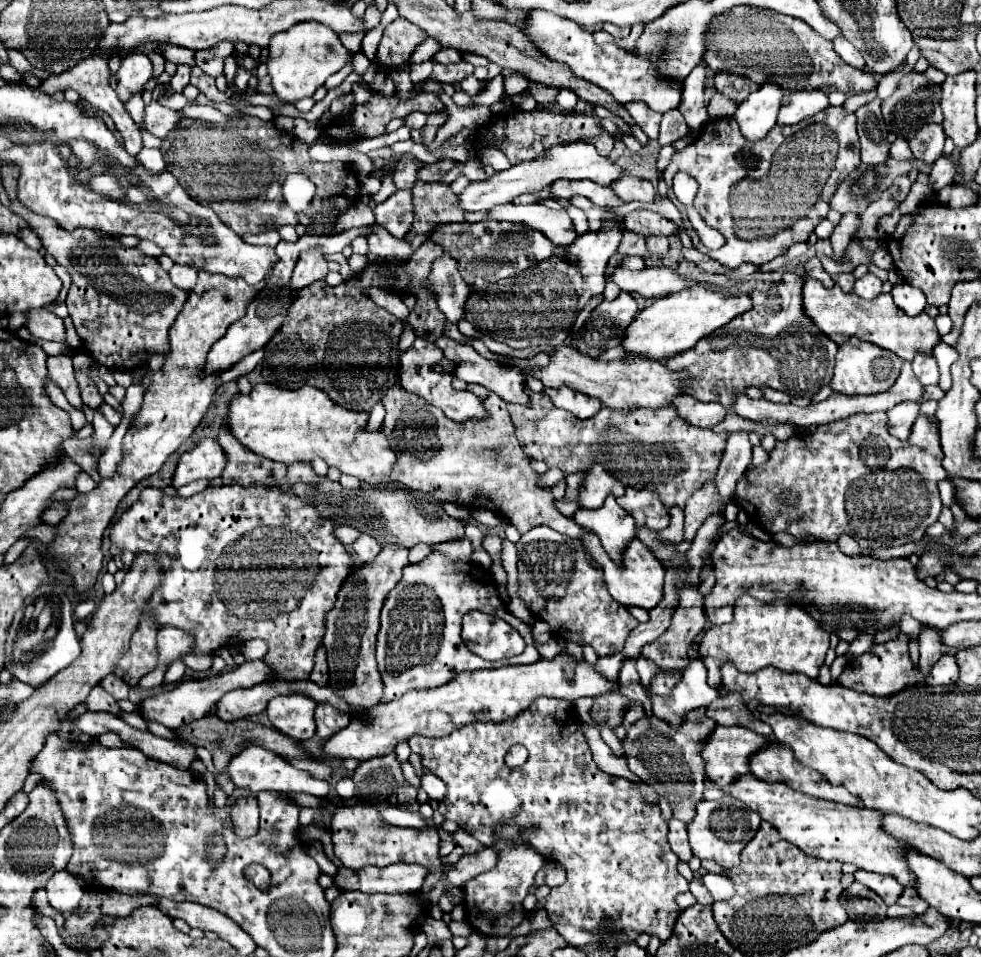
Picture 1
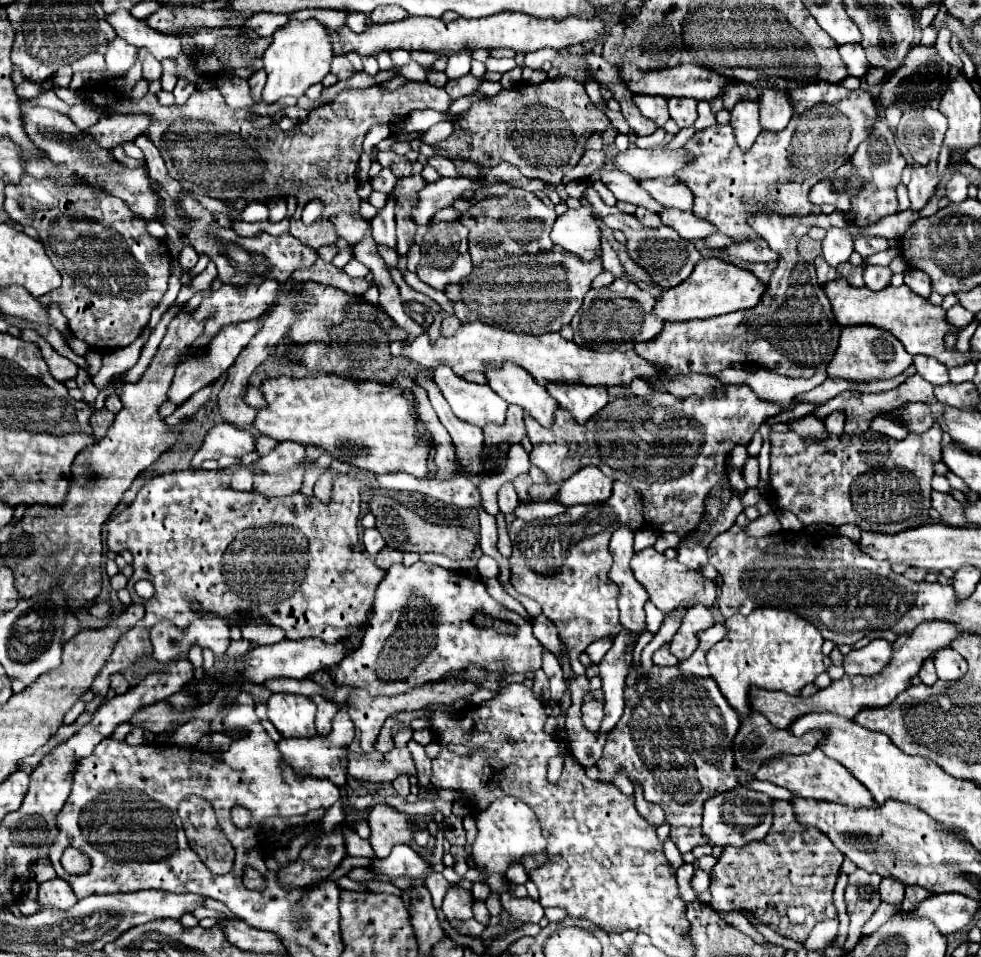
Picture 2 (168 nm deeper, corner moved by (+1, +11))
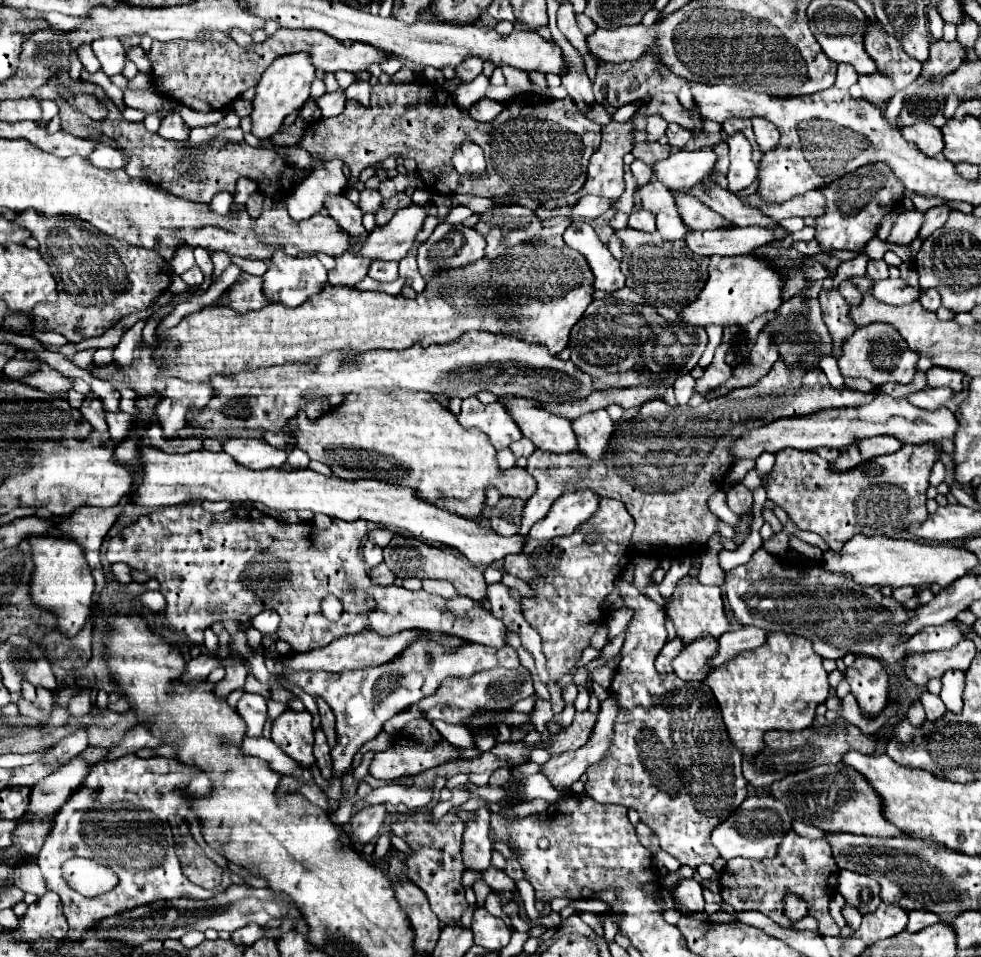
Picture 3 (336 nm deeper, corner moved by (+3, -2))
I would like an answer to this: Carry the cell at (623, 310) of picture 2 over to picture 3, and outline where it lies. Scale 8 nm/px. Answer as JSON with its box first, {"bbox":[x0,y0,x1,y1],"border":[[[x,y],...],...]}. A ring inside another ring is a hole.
{"bbox":[570,297,708,391],"border":[[[616,297],[594,299],[582,319],[570,333],[572,361],[584,373],[592,377],[596,391],[610,387],[638,387],[674,383],[676,375],[690,373],[708,345],[708,335],[698,327],[672,327],[654,307],[634,305]],[[662,335],[668,335],[670,343],[662,343]],[[684,365],[684,367],[682,367]]]}

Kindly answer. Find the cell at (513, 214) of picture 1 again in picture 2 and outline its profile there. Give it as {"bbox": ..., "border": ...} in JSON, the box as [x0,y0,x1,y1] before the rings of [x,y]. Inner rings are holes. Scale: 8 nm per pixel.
{"bbox":[554,206,600,260],"border":[[[590,206],[568,208],[554,222],[554,240],[556,246],[566,252],[578,254],[584,260],[592,260],[600,254],[600,228]]]}

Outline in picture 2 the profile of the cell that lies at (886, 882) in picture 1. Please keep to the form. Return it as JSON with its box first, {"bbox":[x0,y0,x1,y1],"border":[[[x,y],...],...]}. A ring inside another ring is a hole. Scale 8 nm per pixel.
{"bbox":[880,878,904,904],"border":[[[882,878],[880,882],[880,898],[890,904],[900,904],[904,898],[904,884],[892,878]]]}

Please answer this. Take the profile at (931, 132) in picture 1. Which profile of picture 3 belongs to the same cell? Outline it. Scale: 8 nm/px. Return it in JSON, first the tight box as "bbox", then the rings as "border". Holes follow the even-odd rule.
{"bbox":[902,123,944,157],"border":[[[914,123],[910,127],[904,127],[902,135],[906,137],[906,141],[914,141],[918,149],[928,157],[934,157],[944,149],[944,139],[940,129],[936,129],[930,123]]]}

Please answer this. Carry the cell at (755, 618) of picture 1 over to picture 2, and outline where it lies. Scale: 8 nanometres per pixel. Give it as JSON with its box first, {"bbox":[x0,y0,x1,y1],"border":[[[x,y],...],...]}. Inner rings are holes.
{"bbox":[706,608,826,716],"border":[[[756,608],[748,616],[734,614],[724,622],[728,634],[720,644],[714,644],[706,655],[710,676],[720,686],[720,692],[730,706],[746,716],[748,708],[748,686],[756,684],[766,690],[782,690],[792,696],[810,684],[826,668],[822,664],[824,638],[820,630],[808,620],[780,608]]]}

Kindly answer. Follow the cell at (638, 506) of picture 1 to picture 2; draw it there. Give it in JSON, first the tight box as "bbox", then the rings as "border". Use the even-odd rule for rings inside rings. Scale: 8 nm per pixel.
{"bbox":[508,482,644,666],"border":[[[614,482],[612,496],[604,504],[588,504],[588,506],[572,506],[564,514],[548,518],[548,520],[514,520],[508,526],[508,534],[512,540],[512,556],[510,556],[510,566],[512,566],[512,580],[510,584],[514,586],[516,592],[536,600],[542,606],[542,614],[558,628],[560,640],[568,646],[570,650],[570,664],[580,666],[578,656],[586,650],[588,644],[610,638],[614,640],[622,628],[618,620],[618,592],[616,584],[608,578],[608,572],[612,568],[612,556],[608,554],[608,542],[612,532],[628,524],[632,530],[640,530],[644,526],[644,504],[640,500],[640,492],[632,488],[630,484],[624,482]]]}

